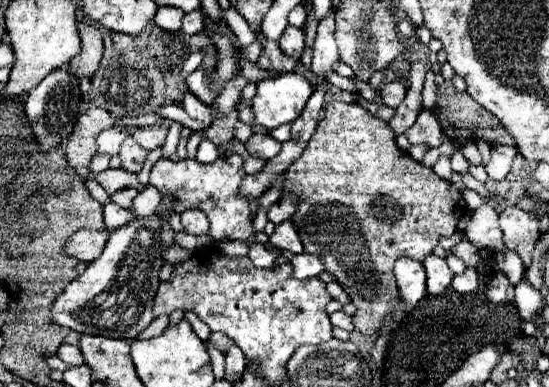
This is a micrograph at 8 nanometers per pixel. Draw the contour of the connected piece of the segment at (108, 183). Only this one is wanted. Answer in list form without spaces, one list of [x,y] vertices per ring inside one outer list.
[[[108,168],[108,170],[100,172],[98,176],[94,176],[94,180],[96,180],[108,194],[114,194],[116,190],[122,190],[122,188],[128,188],[128,186],[132,186],[132,188],[136,188],[136,190],[142,190],[142,188],[144,188],[142,184],[138,184],[136,174],[126,172],[126,170],[122,170],[122,168],[118,168],[118,170]]]

